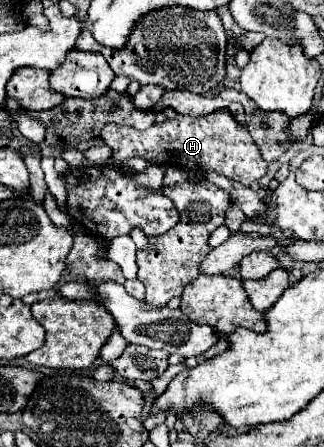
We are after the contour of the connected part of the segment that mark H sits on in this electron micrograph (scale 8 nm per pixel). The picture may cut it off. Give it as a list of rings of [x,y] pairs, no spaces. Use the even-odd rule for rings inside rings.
[[[228,109],[214,111],[204,117],[182,117],[166,119],[166,127],[154,123],[146,131],[136,131],[132,127],[118,127],[108,125],[102,131],[102,139],[108,147],[112,147],[114,161],[124,161],[128,155],[140,155],[150,163],[168,165],[184,171],[206,171],[212,169],[232,181],[238,181],[246,187],[254,185],[263,177],[268,168],[268,163],[262,159],[256,143],[248,135],[246,127],[240,127],[236,119],[232,119]]]

